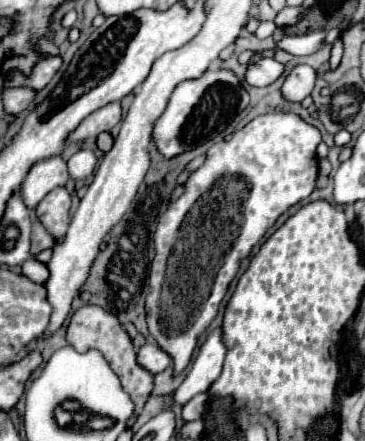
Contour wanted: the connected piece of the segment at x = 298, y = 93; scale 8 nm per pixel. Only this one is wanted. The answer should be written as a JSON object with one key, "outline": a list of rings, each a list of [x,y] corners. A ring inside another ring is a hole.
{"outline":[[[298,65],[286,77],[286,81],[284,81],[282,89],[280,89],[282,97],[286,101],[300,103],[314,89],[314,81],[316,81],[316,71],[312,67],[308,67],[308,65]]]}

